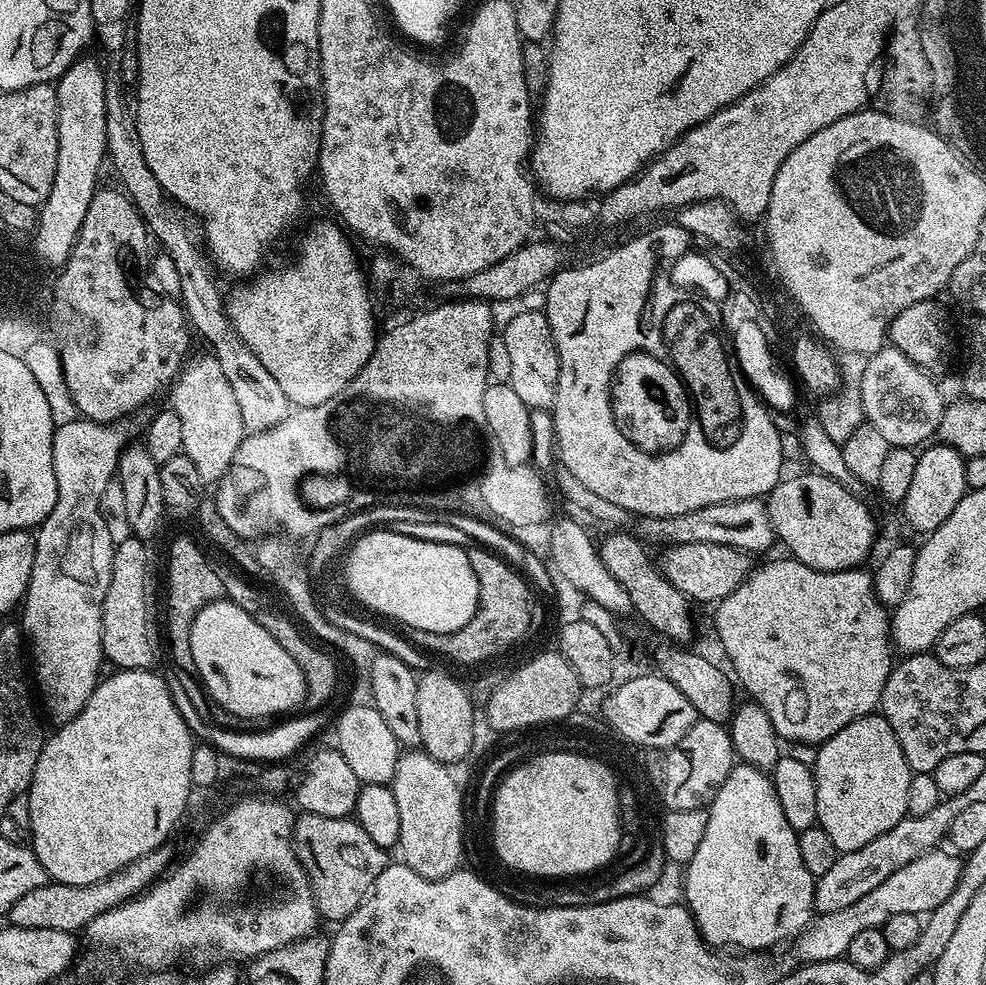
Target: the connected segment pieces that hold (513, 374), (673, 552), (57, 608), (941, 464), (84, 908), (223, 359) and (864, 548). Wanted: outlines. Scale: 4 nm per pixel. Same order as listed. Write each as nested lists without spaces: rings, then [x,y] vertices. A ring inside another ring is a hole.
[[[543,311],[520,312],[508,320],[504,328],[504,352],[508,355],[507,383],[526,402],[529,410],[548,410],[556,401],[560,355]]]
[[[710,542],[674,544],[665,547],[664,557],[658,560],[661,574],[673,584],[683,596],[697,605],[715,605],[724,600],[748,576],[754,567],[753,557],[730,546],[718,546]]]
[[[77,418],[67,424],[60,425],[53,429],[51,454],[53,455],[54,476],[58,485],[58,498],[55,500],[55,506],[36,530],[33,544],[35,546],[34,566],[30,570],[30,582],[28,589],[22,601],[22,609],[24,608],[24,620],[22,619],[22,632],[26,637],[26,644],[32,647],[32,656],[30,652],[30,664],[36,667],[36,684],[40,687],[40,696],[44,699],[44,704],[48,707],[50,715],[56,719],[56,722],[63,722],[74,719],[82,710],[82,706],[86,706],[86,702],[90,698],[90,694],[95,690],[97,684],[100,683],[102,677],[100,675],[100,665],[105,659],[104,643],[102,642],[102,608],[104,607],[104,599],[106,598],[106,590],[110,586],[110,574],[112,573],[113,554],[115,552],[115,543],[112,540],[108,524],[104,518],[104,510],[102,507],[104,492],[110,481],[113,481],[117,470],[119,469],[120,456],[124,449],[129,445],[130,428],[127,421],[115,421],[110,424],[96,423],[93,420],[85,420]]]
[[[932,442],[918,455],[918,466],[914,469],[914,478],[910,490],[906,494],[902,511],[904,520],[916,532],[927,534],[938,530],[950,514],[954,514],[954,506],[962,502],[965,492],[969,491],[966,482],[965,457],[949,444]],[[925,450],[925,452],[923,452]]]
[[[168,846],[156,848],[150,854],[142,858],[134,858],[122,870],[110,874],[93,884],[86,886],[70,886],[69,884],[58,884],[49,882],[38,886],[38,890],[30,890],[23,898],[14,902],[12,909],[6,916],[13,928],[41,928],[42,930],[62,930],[73,934],[87,929],[88,923],[98,914],[106,914],[106,910],[114,910],[122,906],[126,901],[133,900],[140,893],[151,888],[173,863],[172,852]]]
[[[131,103],[122,104],[118,114],[124,118],[124,127],[116,127],[116,106],[106,106],[106,156],[118,174],[123,191],[127,192],[132,204],[139,210],[140,216],[147,225],[149,235],[162,244],[161,249],[173,260],[180,279],[179,300],[188,317],[191,329],[196,331],[212,346],[211,351],[233,389],[237,399],[238,410],[242,413],[245,431],[262,432],[278,425],[290,411],[290,402],[285,391],[275,381],[274,376],[259,362],[258,356],[240,338],[228,320],[223,293],[219,292],[205,253],[194,244],[187,228],[171,210],[171,203],[158,184],[154,174],[146,164],[142,152],[141,139],[138,138],[136,113]]]
[[[808,470],[805,476],[792,476],[781,479],[780,483],[768,493],[768,517],[776,531],[779,543],[789,548],[791,559],[802,562],[814,570],[837,572],[847,568],[859,568],[864,559],[872,552],[872,543],[876,540],[876,520],[872,512],[859,500],[851,487],[824,476],[815,470]]]

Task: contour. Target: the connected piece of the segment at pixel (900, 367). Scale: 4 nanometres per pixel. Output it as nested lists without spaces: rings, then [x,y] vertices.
[[[891,344],[884,345],[868,357],[860,382],[864,415],[867,423],[884,436],[889,447],[916,448],[939,431],[946,399],[929,376],[925,369]]]

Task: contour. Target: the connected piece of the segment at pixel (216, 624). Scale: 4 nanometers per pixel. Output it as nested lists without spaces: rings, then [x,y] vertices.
[[[227,598],[215,600],[207,604],[202,610],[198,610],[198,614],[194,618],[194,626],[190,626],[190,654],[194,658],[195,675],[200,675],[201,681],[199,680],[199,683],[207,695],[224,707],[232,716],[244,716],[246,719],[254,721],[259,721],[261,719],[260,716],[276,716],[274,718],[280,718],[285,714],[291,713],[291,708],[296,708],[299,704],[303,705],[305,703],[304,679],[298,662],[294,662],[294,658],[290,658],[290,654],[286,654],[286,650],[282,650],[282,646],[278,646],[278,642],[274,642],[274,638],[270,638],[270,634],[266,630],[262,630],[262,626],[258,626],[258,622],[250,613],[242,610],[242,606],[238,606],[232,600]]]

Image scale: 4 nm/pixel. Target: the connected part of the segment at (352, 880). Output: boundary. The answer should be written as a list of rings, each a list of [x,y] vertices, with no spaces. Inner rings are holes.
[[[300,812],[292,825],[292,845],[312,884],[312,897],[325,921],[345,920],[368,897],[373,882],[390,863],[389,853],[370,839],[355,818]]]

